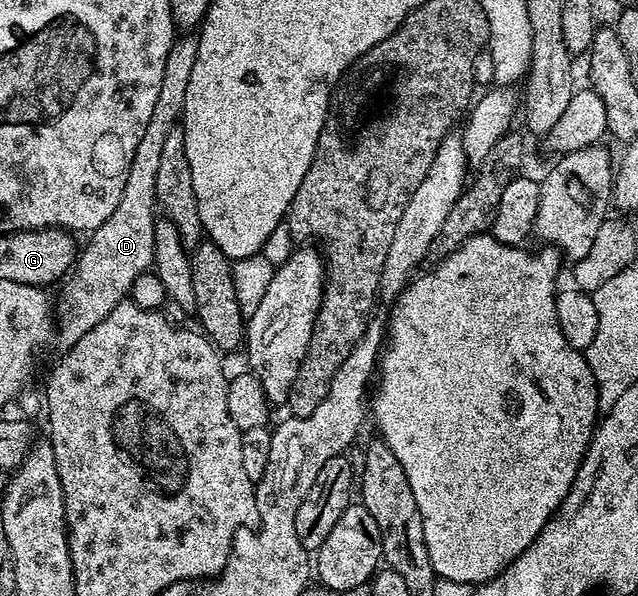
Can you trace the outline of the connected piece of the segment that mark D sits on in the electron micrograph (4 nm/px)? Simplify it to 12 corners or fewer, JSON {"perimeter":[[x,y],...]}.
{"perimeter":[[198,38],[175,40],[120,203],[54,307],[71,349],[154,262],[156,174]]}

